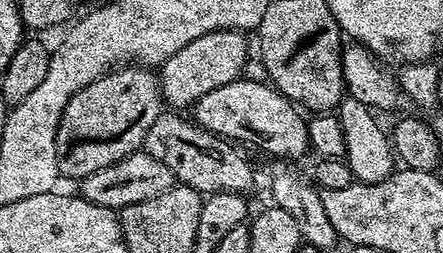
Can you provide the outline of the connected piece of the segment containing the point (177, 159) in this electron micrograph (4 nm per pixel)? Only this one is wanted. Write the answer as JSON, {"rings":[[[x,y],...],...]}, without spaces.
{"rings":[[[162,113],[147,129],[147,137],[143,144],[144,154],[155,157],[155,161],[163,161],[167,169],[171,169],[174,180],[178,184],[200,191],[208,197],[215,193],[249,193],[253,187],[253,171],[249,163],[236,151],[234,144],[219,135],[212,135],[197,126],[192,118],[184,119],[181,113]]]}

